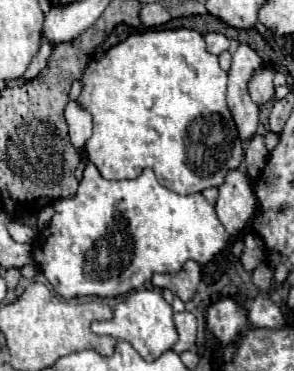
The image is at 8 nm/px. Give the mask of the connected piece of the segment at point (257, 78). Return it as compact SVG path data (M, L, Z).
M263 65L253 71L253 75L247 83L247 91L259 107L273 99L273 77L275 77L275 69Z

